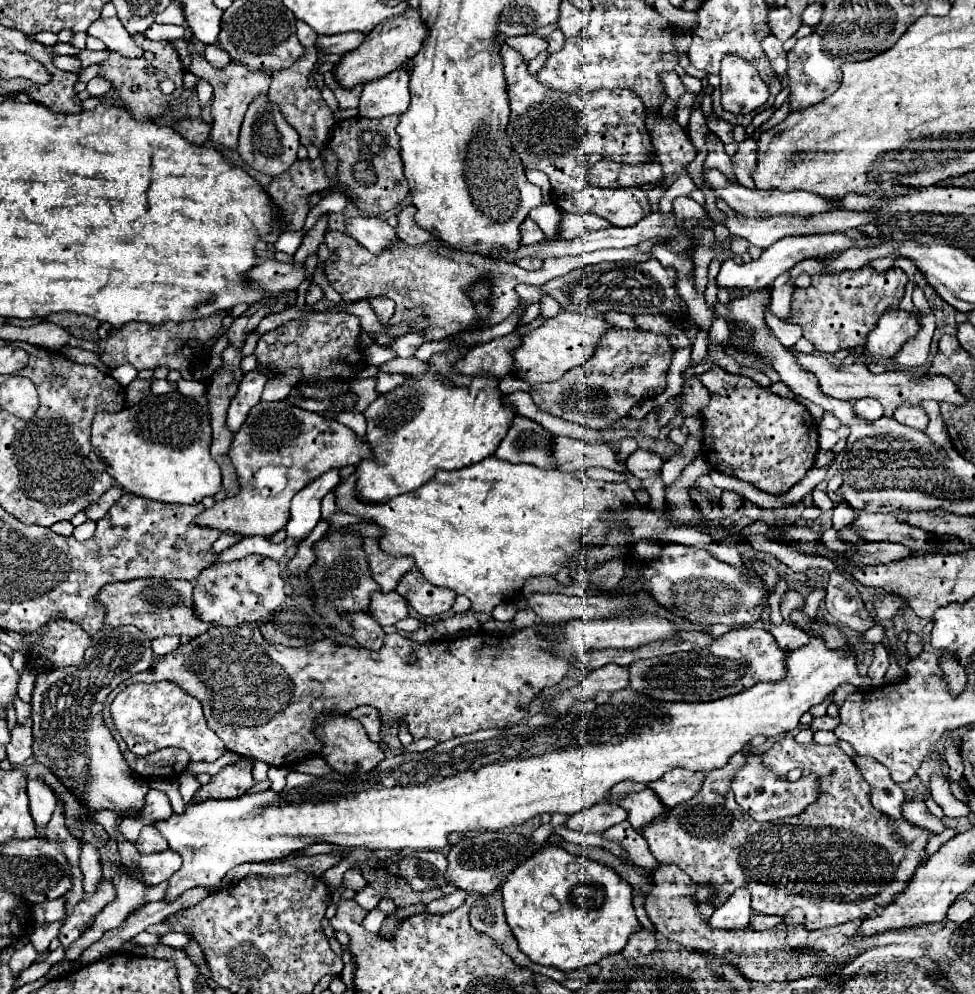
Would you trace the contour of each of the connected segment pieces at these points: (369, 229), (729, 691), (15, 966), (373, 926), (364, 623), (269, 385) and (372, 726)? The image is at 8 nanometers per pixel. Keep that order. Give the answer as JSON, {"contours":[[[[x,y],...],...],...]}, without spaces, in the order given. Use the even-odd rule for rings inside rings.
{"contours":[[[[350,218],[346,222],[346,234],[356,238],[358,244],[362,244],[372,254],[380,254],[384,248],[390,248],[392,244],[398,244],[400,238],[396,236],[396,230],[382,218]]],[[[760,624],[732,630],[720,636],[708,654],[698,652],[674,652],[662,658],[636,660],[628,666],[630,688],[638,694],[646,694],[652,700],[664,702],[706,702],[718,700],[742,692],[756,682],[776,682],[784,678],[786,652],[778,648],[774,636],[760,628]]],[[[20,948],[20,950],[16,950],[14,954],[12,954],[12,958],[10,958],[10,968],[12,968],[12,974],[14,976],[18,976],[22,970],[26,970],[36,958],[40,956],[40,952],[38,950],[34,950],[34,948]]],[[[374,908],[372,912],[368,912],[368,916],[366,916],[366,920],[364,920],[364,928],[370,930],[370,934],[374,934],[374,930],[380,930],[382,920],[384,920],[384,914]]],[[[360,612],[360,614],[352,614],[352,626],[354,626],[354,632],[352,632],[352,638],[368,648],[368,650],[380,650],[384,646],[384,638],[386,638],[386,632],[382,630],[382,626],[370,618],[370,614],[366,612]]],[[[290,370],[286,374],[268,378],[262,394],[262,402],[272,402],[272,400],[284,400],[290,390],[300,382],[300,370]]],[[[360,706],[360,708],[356,708],[356,710],[350,710],[348,716],[354,718],[354,720],[358,720],[358,722],[364,726],[366,734],[368,734],[374,742],[380,742],[380,726],[382,726],[382,724],[380,724],[380,714],[378,714],[376,708],[372,708],[372,706]]]]}

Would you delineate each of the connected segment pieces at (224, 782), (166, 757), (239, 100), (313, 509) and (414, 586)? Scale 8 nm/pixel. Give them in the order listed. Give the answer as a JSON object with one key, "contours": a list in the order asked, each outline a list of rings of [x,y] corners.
{"contours":[[[[242,758],[240,762],[230,764],[212,776],[212,780],[194,794],[194,802],[204,802],[210,798],[238,798],[252,784],[252,760]]],[[[114,722],[110,726],[112,736],[116,738],[116,742],[120,744],[120,750],[128,762],[128,766],[140,774],[140,776],[178,776],[187,769],[190,762],[189,754],[182,749],[167,747],[160,749],[146,756],[136,756],[128,750],[128,746],[124,746],[124,740],[120,738]]],[[[188,40],[188,50],[190,50],[190,72],[194,72],[196,76],[208,80],[214,88],[214,100],[212,100],[212,140],[226,146],[226,148],[236,148],[238,142],[238,132],[240,132],[240,124],[242,118],[250,106],[252,100],[256,100],[260,94],[266,94],[270,88],[270,80],[272,74],[268,70],[248,70],[248,66],[240,64],[240,62],[230,62],[226,68],[216,70],[214,66],[208,64],[208,60],[194,52],[196,42]]],[[[330,470],[328,474],[322,474],[314,482],[310,482],[306,488],[302,488],[292,498],[290,508],[290,520],[286,524],[286,538],[292,540],[304,540],[312,528],[320,520],[320,500],[338,486],[340,476],[338,470]]],[[[410,570],[404,574],[396,586],[396,590],[408,600],[408,604],[422,616],[438,616],[452,608],[456,594],[454,590],[432,586],[420,570]]]]}

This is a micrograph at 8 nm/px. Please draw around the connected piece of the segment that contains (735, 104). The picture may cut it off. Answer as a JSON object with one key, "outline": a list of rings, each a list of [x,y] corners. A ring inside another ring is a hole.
{"outline":[[[726,54],[721,61],[722,106],[730,112],[750,112],[768,100],[768,86],[758,70],[736,54]]]}

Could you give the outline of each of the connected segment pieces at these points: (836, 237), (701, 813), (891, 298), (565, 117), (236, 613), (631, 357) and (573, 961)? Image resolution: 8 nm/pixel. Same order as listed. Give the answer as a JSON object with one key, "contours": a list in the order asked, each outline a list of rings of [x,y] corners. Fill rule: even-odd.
{"contours":[[[[814,234],[814,236],[804,236],[804,238],[784,238],[784,242],[776,242],[776,246],[770,246],[768,250],[762,252],[762,256],[758,260],[752,260],[748,264],[736,264],[734,260],[726,258],[720,266],[716,284],[724,286],[728,290],[734,290],[734,292],[738,292],[738,290],[758,290],[758,288],[764,288],[764,286],[772,286],[776,276],[780,276],[782,272],[788,272],[800,260],[820,258],[820,256],[826,256],[830,252],[840,254],[846,248],[852,248],[852,246],[880,246],[882,242],[884,242],[882,238],[870,236],[870,238],[862,238],[862,240],[858,240],[858,244],[854,244],[842,234]]],[[[784,736],[768,752],[760,754],[764,766],[768,766],[768,770],[774,774],[786,776],[790,770],[800,768],[812,774],[820,774],[820,782],[824,782],[824,794],[820,794],[812,806],[806,806],[806,810],[802,810],[798,816],[784,820],[780,818],[780,822],[766,824],[756,822],[744,814],[734,800],[732,786],[728,786],[732,774],[744,766],[744,758],[748,758],[748,754],[734,754],[724,768],[708,772],[698,796],[680,806],[674,806],[666,820],[652,822],[642,830],[642,836],[648,840],[650,852],[658,862],[676,864],[694,880],[698,902],[710,902],[714,908],[718,908],[734,894],[736,888],[748,888],[752,894],[752,910],[756,914],[784,916],[792,908],[802,908],[806,914],[804,928],[818,930],[832,928],[848,920],[866,918],[878,906],[890,904],[904,890],[906,882],[914,876],[914,870],[924,860],[924,846],[930,834],[910,826],[908,822],[890,822],[880,812],[876,812],[872,802],[868,802],[868,784],[864,778],[860,778],[860,774],[856,774],[856,766],[852,766],[852,760],[842,749],[820,744],[800,746],[794,742],[794,738]],[[892,830],[902,836],[904,844],[890,842]],[[746,858],[756,858],[756,864],[742,864]]],[[[862,266],[858,270],[844,270],[842,274],[830,274],[820,272],[812,276],[812,284],[808,288],[796,288],[792,294],[792,320],[794,324],[800,324],[804,328],[804,338],[814,344],[818,352],[836,352],[846,350],[854,346],[864,346],[866,334],[876,326],[880,314],[888,306],[896,306],[904,296],[904,286],[908,282],[908,276],[900,268],[890,268],[886,272],[878,272],[872,266]]],[[[502,44],[502,58],[504,58],[504,76],[508,84],[508,96],[510,96],[510,124],[508,124],[508,136],[512,142],[512,148],[520,154],[524,168],[536,168],[542,170],[552,184],[552,192],[556,198],[556,206],[560,206],[562,212],[574,212],[574,214],[598,214],[602,218],[608,218],[614,226],[632,226],[640,218],[650,214],[650,204],[646,194],[640,188],[620,188],[620,190],[602,190],[588,184],[588,168],[592,166],[590,160],[596,160],[600,156],[610,156],[618,162],[646,162],[648,154],[652,152],[650,134],[644,126],[644,104],[632,90],[596,90],[588,94],[566,94],[552,90],[548,86],[542,86],[536,76],[528,74],[524,58]]],[[[250,554],[246,558],[226,564],[216,564],[202,570],[198,576],[198,584],[194,588],[194,610],[198,618],[220,626],[262,622],[284,600],[286,600],[284,580],[280,576],[278,562],[258,554]]],[[[612,326],[602,334],[588,362],[568,370],[556,382],[534,384],[530,396],[542,412],[564,418],[568,422],[576,422],[586,428],[606,430],[626,418],[634,404],[666,390],[666,374],[674,352],[676,348],[670,344],[668,336],[642,328],[624,330]]],[[[548,846],[520,864],[502,884],[502,902],[506,906],[506,922],[520,942],[520,950],[536,964],[554,966],[562,972],[580,970],[600,962],[600,958],[622,952],[626,940],[640,932],[634,914],[634,891],[612,868],[584,856],[574,856],[560,846]]]]}

